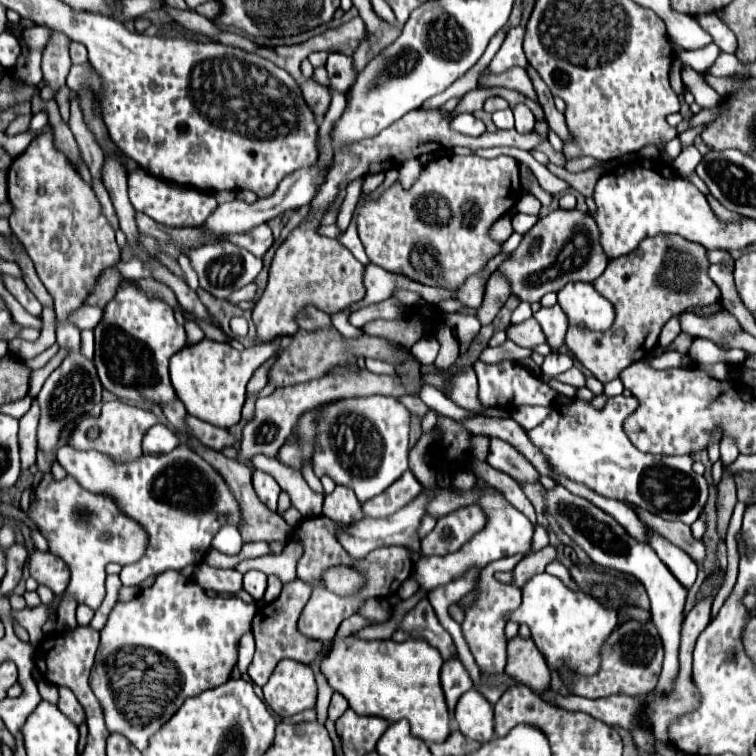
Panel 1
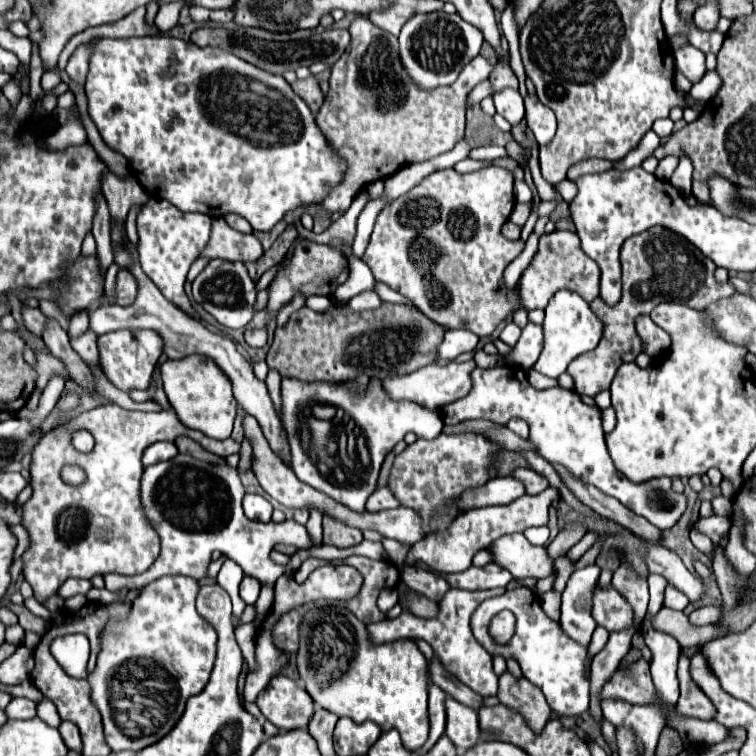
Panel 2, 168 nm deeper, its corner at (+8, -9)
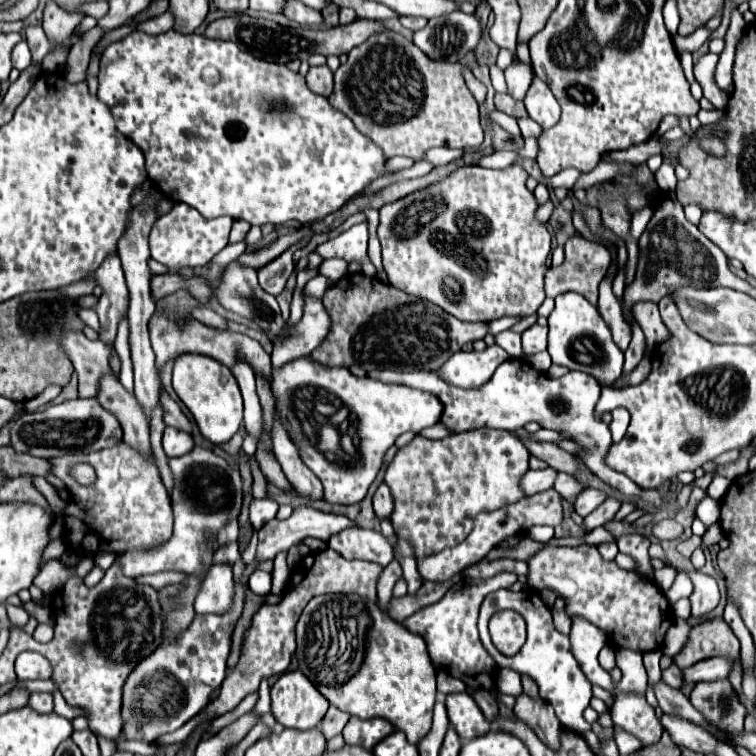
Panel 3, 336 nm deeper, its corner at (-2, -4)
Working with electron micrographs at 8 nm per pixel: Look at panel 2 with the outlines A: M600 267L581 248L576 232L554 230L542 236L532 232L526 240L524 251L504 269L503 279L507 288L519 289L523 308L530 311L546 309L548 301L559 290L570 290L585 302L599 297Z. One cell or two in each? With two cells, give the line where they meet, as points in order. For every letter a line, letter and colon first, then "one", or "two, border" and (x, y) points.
A: two, border (541, 236), (534, 255), (518, 278), (517, 286)

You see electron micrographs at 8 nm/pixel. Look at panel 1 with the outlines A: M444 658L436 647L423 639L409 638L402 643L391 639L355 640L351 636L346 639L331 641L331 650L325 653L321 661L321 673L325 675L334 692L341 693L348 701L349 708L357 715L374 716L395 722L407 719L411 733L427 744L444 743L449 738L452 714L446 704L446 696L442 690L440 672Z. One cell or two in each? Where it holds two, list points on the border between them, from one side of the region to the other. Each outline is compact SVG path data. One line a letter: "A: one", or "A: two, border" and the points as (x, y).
A: one

